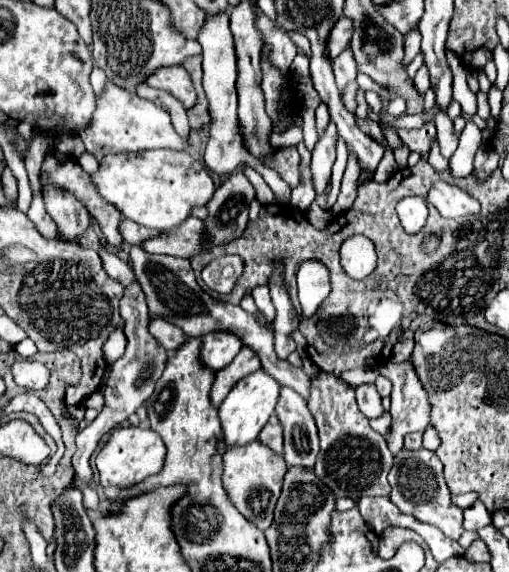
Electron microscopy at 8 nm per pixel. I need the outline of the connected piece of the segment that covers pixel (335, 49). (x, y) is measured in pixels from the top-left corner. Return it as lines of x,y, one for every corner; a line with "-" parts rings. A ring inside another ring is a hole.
343,16
343,18
339,18
339,22
333,26
333,30
329,34
327,52
329,52
331,60
349,46
349,40
351,40
351,18

